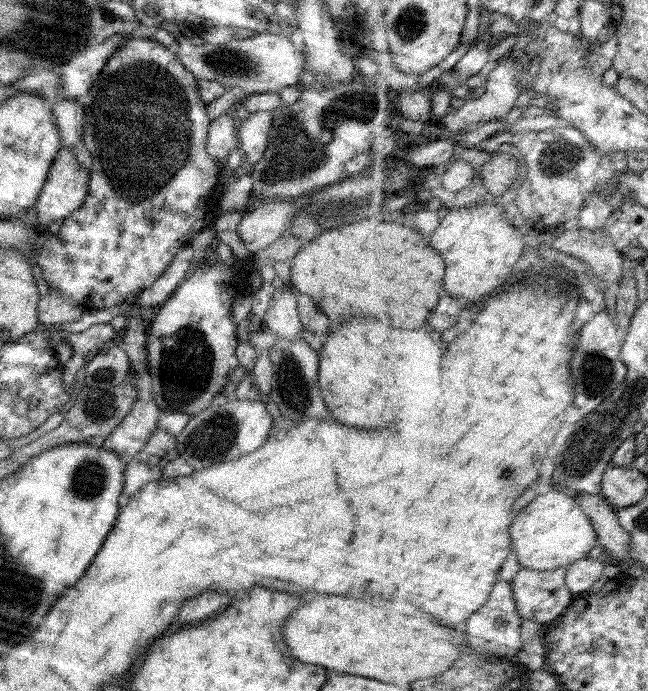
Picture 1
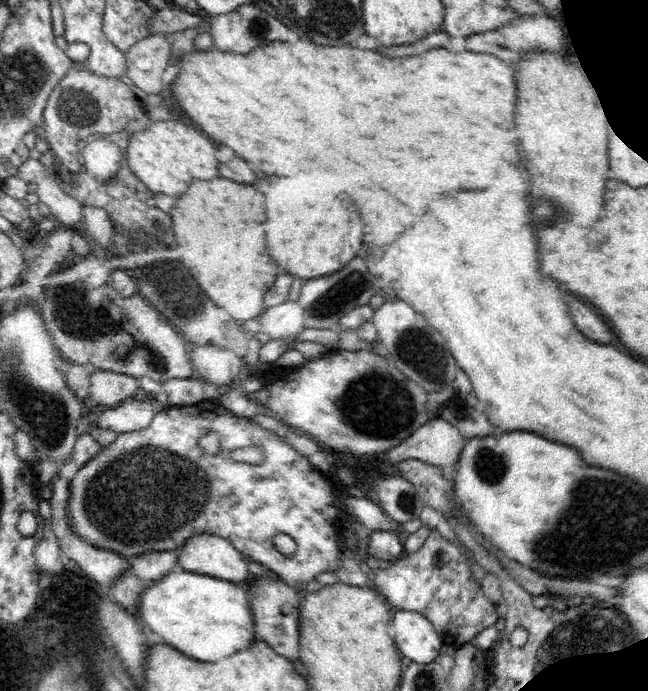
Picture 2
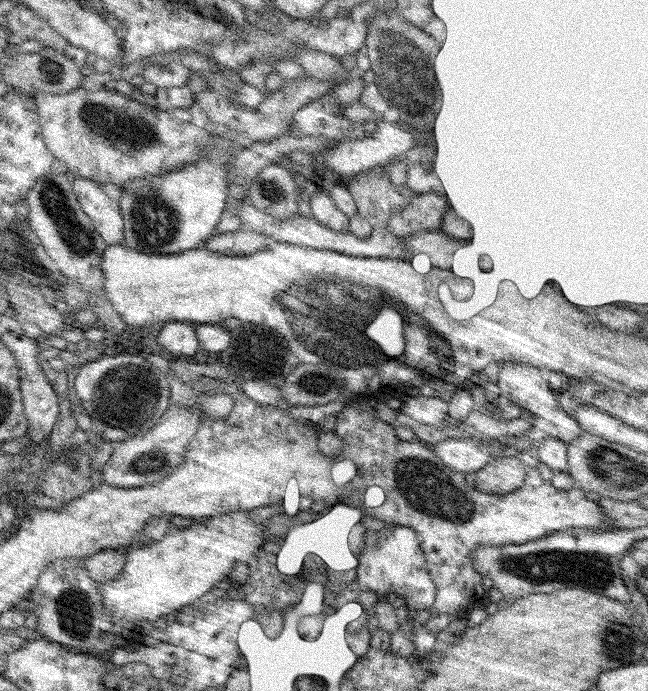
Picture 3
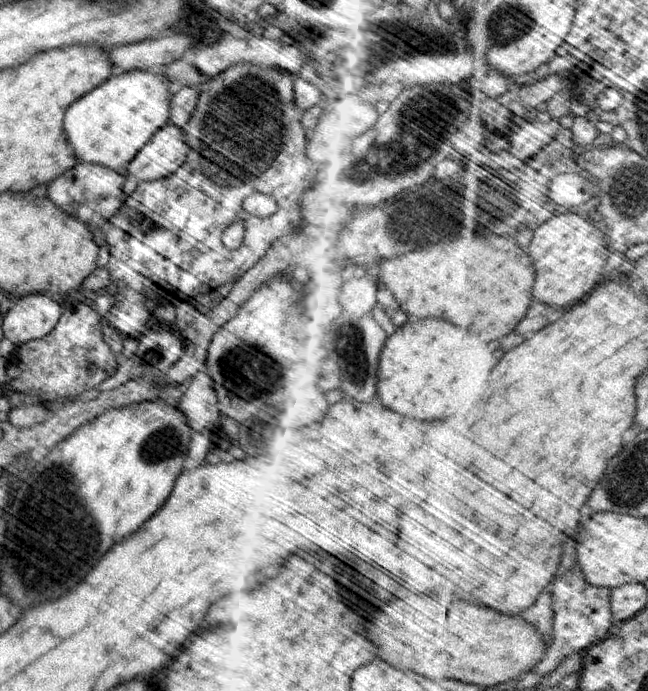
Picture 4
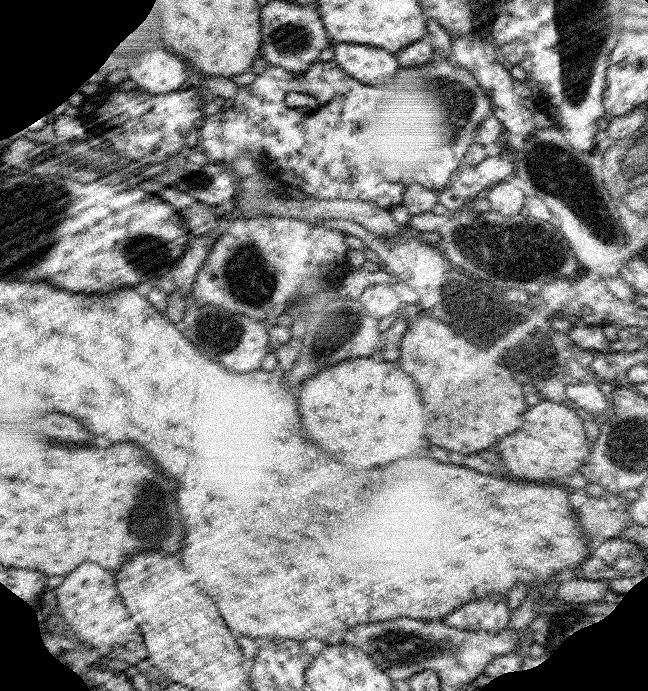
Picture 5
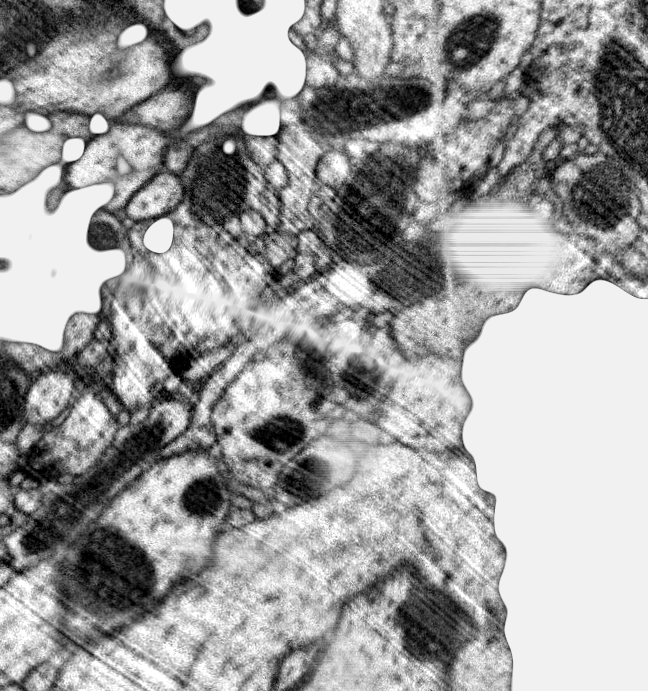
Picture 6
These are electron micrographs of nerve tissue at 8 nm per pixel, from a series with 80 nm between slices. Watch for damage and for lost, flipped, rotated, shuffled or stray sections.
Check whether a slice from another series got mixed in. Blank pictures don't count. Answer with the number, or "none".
3

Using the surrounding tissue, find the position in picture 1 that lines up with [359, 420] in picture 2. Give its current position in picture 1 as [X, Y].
[175, 353]

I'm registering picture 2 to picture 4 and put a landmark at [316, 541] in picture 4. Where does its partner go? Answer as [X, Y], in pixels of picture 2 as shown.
[515, 261]

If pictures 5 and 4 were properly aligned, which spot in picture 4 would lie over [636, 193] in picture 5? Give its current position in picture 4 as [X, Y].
[443, 1]

